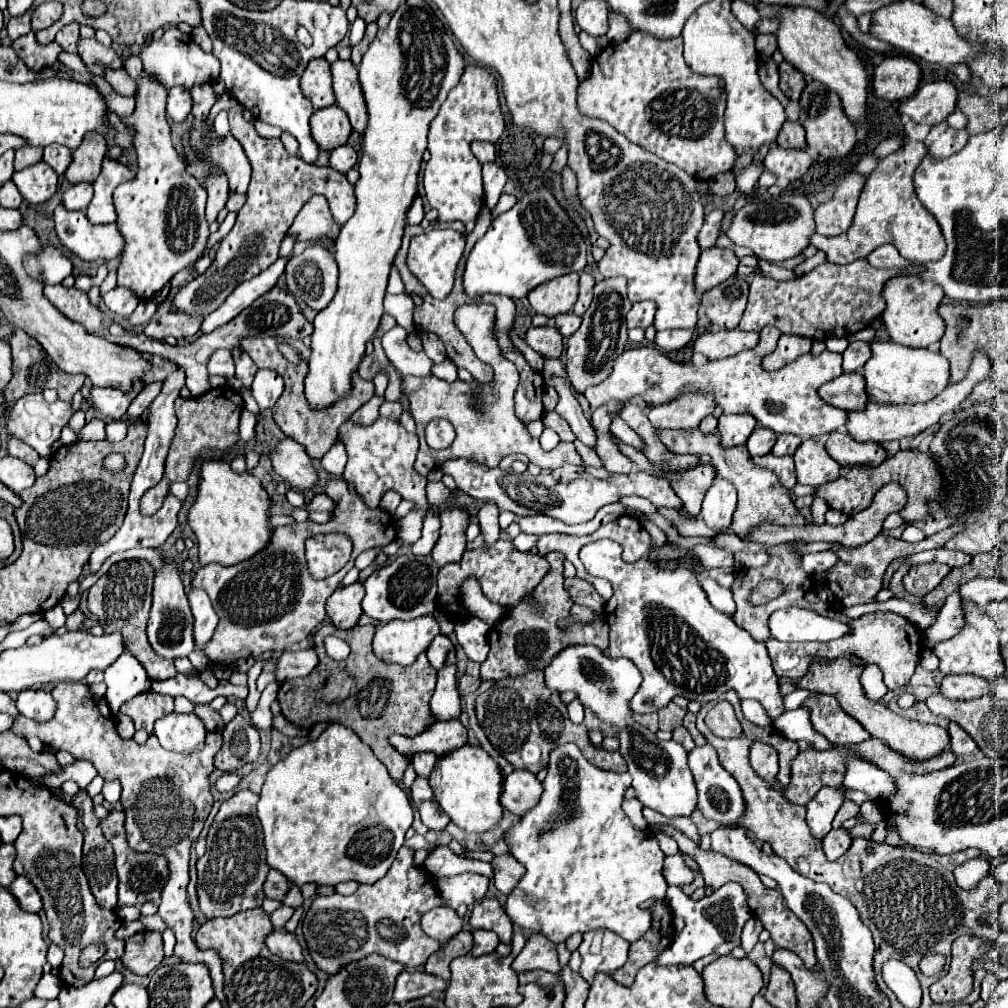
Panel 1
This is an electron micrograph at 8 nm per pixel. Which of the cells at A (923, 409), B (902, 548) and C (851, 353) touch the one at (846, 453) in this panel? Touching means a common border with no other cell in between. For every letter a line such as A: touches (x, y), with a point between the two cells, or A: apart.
A: touches (861, 441)
B: apart
C: apart

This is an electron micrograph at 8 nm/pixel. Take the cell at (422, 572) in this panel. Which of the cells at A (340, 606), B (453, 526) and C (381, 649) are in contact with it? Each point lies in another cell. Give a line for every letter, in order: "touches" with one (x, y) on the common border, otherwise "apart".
A: touches (362, 598)
B: touches (434, 560)
C: touches (403, 620)

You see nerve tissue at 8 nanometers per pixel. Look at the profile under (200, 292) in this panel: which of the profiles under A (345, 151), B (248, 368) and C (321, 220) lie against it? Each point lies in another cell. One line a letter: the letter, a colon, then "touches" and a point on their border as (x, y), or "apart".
A: touches (336, 170)
B: apart
C: touches (306, 202)

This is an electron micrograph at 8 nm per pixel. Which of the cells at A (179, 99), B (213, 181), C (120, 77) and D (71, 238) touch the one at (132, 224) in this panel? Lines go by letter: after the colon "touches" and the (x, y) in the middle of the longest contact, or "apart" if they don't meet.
A: touches (165, 102)
B: touches (205, 203)
C: touches (135, 88)
D: touches (121, 236)

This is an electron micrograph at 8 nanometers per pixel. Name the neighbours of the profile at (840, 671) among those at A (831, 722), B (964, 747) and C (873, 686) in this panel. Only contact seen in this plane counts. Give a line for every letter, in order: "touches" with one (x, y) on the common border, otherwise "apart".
A: touches (845, 712)
B: touches (948, 737)
C: touches (862, 689)

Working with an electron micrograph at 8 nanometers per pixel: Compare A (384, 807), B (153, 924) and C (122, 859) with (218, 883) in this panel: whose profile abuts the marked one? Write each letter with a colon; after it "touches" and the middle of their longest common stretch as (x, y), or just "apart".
A: touches (262, 833)
B: apart
C: apart

